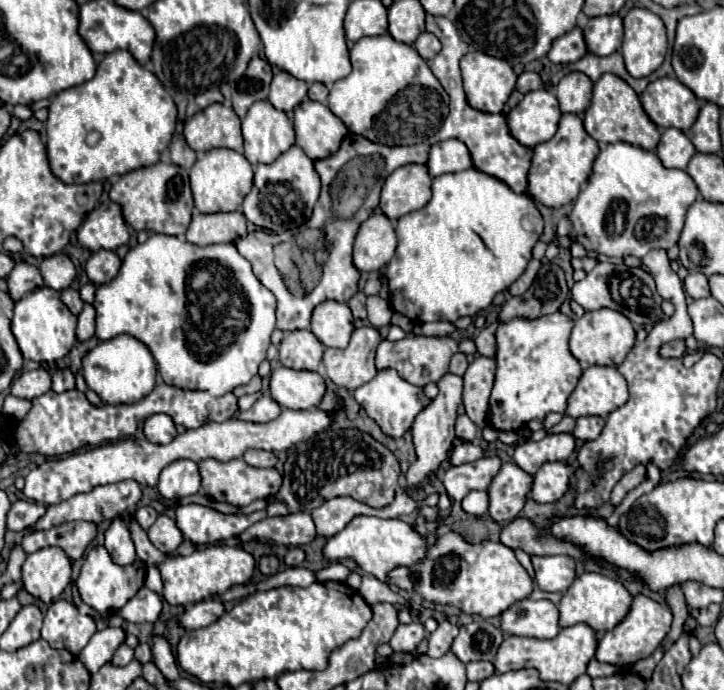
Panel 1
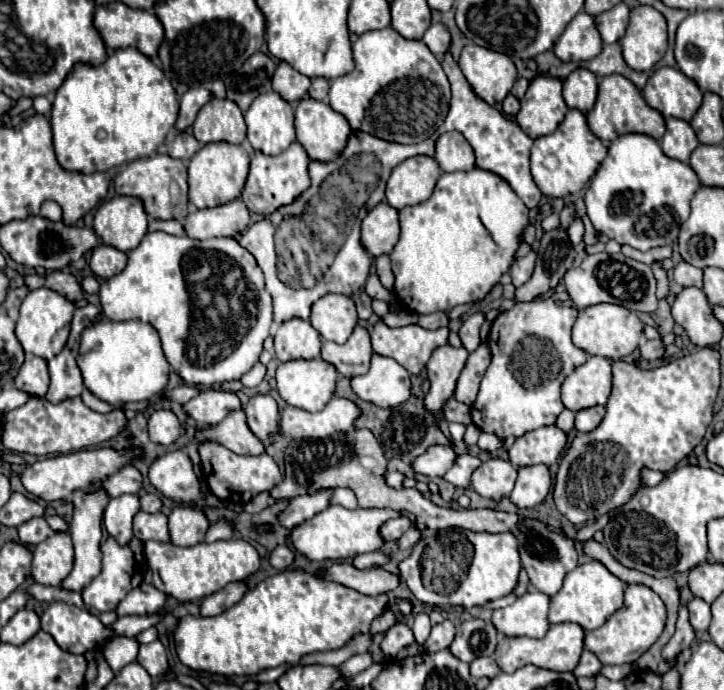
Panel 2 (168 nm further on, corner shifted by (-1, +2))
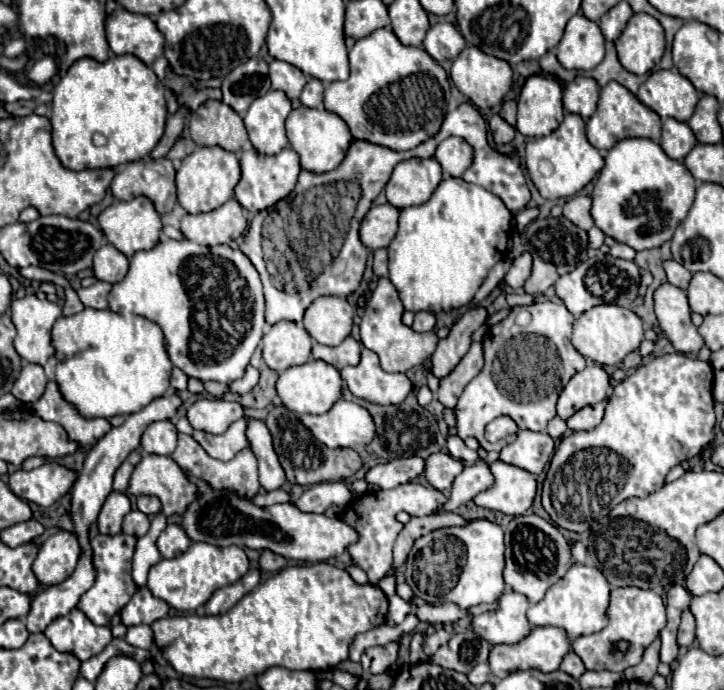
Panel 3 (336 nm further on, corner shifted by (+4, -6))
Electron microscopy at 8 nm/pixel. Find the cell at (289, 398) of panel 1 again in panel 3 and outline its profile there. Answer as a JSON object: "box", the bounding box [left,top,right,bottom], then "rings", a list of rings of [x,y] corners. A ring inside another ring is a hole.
{"box":[276,360,342,414],"rings":[[[308,360],[300,366],[290,366],[288,370],[280,372],[276,390],[282,398],[284,406],[296,414],[324,414],[328,412],[334,402],[342,396],[342,376],[336,368],[326,364],[324,360]]]}

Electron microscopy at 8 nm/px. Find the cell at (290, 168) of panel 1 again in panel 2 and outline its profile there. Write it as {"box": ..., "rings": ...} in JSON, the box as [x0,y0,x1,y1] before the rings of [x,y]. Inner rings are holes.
{"box":[241,142,311,216],"rings":[[[293,142],[279,156],[267,156],[263,152],[255,152],[255,156],[251,160],[251,170],[249,170],[245,188],[241,194],[241,200],[245,202],[249,212],[271,216],[277,208],[295,202],[301,196],[301,192],[305,192],[311,184],[309,172],[307,172],[309,162],[311,160],[299,142]]]}

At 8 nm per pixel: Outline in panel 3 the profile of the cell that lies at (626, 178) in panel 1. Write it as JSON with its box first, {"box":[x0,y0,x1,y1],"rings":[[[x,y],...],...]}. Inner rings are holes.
{"box":[592,138,694,250],"rings":[[[626,138],[608,152],[606,164],[598,174],[592,192],[592,218],[606,236],[634,250],[656,248],[668,242],[676,226],[686,218],[694,190],[694,176],[682,162],[672,160],[660,144],[648,138]],[[652,232],[666,232],[666,236],[650,236]]]}

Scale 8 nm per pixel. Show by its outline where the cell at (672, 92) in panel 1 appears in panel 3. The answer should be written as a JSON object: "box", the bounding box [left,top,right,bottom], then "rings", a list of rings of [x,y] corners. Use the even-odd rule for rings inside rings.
{"box":[638,70,698,122],"rings":[[[656,70],[638,90],[638,100],[652,108],[660,118],[676,118],[688,122],[696,104],[698,90],[676,70]]]}

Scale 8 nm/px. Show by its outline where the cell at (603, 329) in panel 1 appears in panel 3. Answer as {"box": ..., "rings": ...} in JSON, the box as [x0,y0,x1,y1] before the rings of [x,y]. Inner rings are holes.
{"box":[572,304,644,366],"rings":[[[600,304],[584,312],[576,324],[572,334],[574,348],[588,360],[602,364],[602,366],[618,366],[622,364],[624,356],[638,350],[640,342],[644,340],[642,320],[628,308],[620,308],[616,304]]]}

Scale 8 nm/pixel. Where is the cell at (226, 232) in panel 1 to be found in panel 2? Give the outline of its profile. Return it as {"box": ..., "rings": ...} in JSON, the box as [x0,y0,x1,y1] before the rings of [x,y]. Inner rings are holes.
{"box":[183,198,249,240],"rings":[[[241,198],[223,206],[197,210],[189,214],[183,224],[187,236],[197,238],[197,240],[237,236],[247,226],[249,226],[249,210],[241,202]]]}

